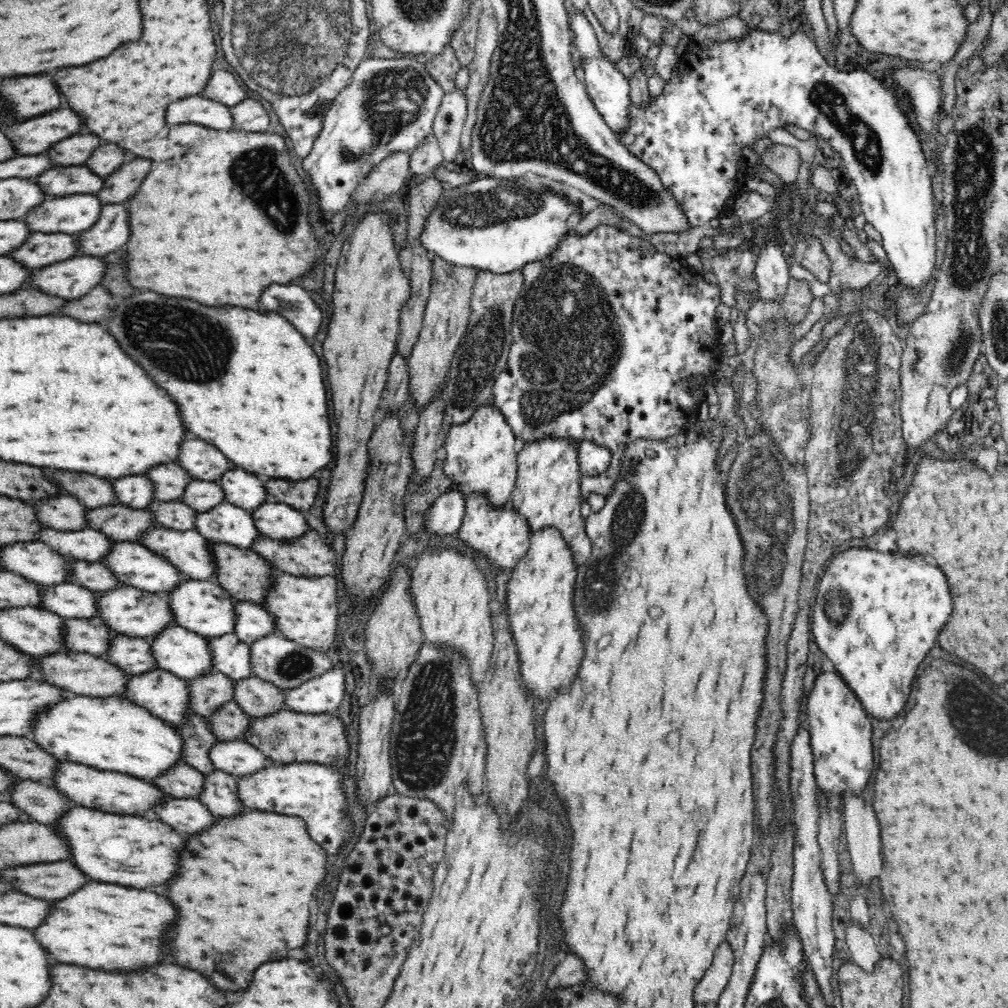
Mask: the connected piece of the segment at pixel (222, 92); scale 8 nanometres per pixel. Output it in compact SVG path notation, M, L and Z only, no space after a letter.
M214 70L212 78L204 90L204 96L216 102L222 102L226 106L236 106L242 100L248 99L246 90L240 86L234 74L226 70Z

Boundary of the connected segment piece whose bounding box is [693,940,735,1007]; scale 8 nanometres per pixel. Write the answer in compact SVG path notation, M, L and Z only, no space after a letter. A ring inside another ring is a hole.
M724 940L712 958L710 968L706 969L704 977L694 987L693 999L695 1004L707 1004L709 1007L716 1004L725 986L729 984L734 964L733 949L729 942Z

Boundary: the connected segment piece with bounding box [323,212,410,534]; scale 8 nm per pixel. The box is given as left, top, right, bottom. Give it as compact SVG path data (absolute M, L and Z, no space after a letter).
M368 212L359 220L348 239L343 242L341 255L335 270L335 284L332 287L334 314L328 325L328 333L324 340L324 360L328 365L328 386L332 394L332 408L336 418L336 463L330 476L323 518L329 532L346 534L352 528L358 509L360 509L364 480L368 472L368 441L376 428L375 415L385 384L388 381L389 366L396 353L398 330L400 328L400 312L403 304L410 298L410 282L402 272L399 253L394 247L394 235L390 229L392 221L386 213Z

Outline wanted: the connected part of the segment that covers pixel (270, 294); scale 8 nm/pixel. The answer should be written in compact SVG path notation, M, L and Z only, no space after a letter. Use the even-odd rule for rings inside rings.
M272 284L262 294L262 306L286 316L286 319L306 338L314 338L322 326L322 310L316 306L310 294L296 284Z

